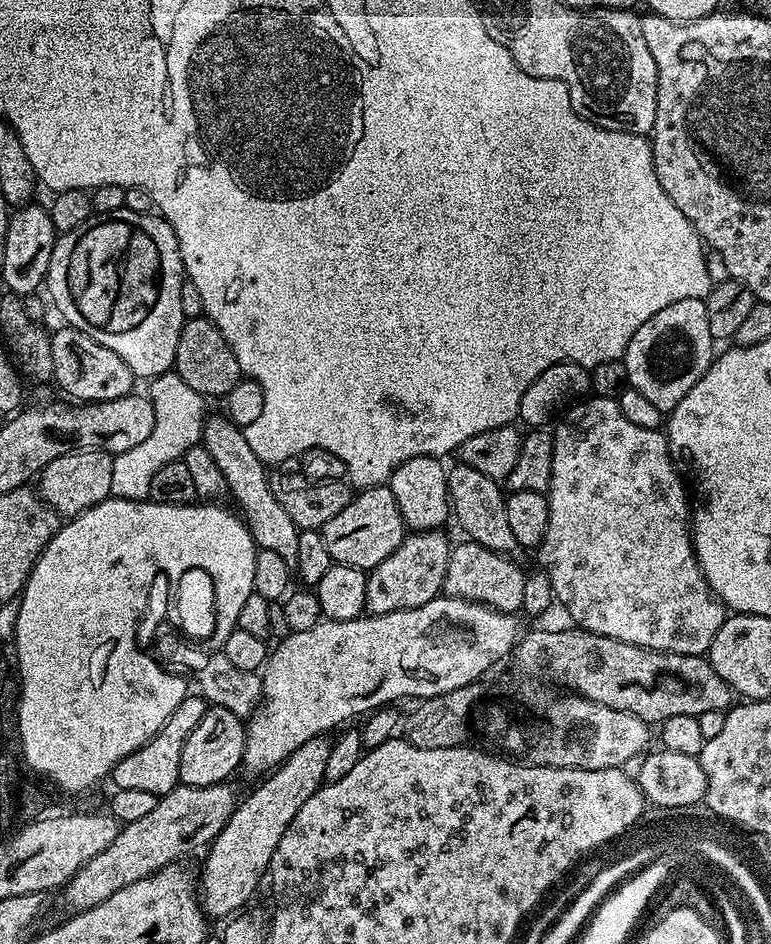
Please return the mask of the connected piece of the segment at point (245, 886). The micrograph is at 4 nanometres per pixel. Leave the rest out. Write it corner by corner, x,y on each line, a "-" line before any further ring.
327,735
310,738
294,754
290,754
279,768
265,775
260,784
248,797
236,805
234,814
226,826
216,835
216,839
207,845
208,857
204,860
204,869
198,872
198,895
201,905
209,917
231,917
245,907
244,904
256,892
260,879
272,867
274,850
286,834
286,826
302,810
302,802
310,798
325,783
326,757
330,754
332,740

